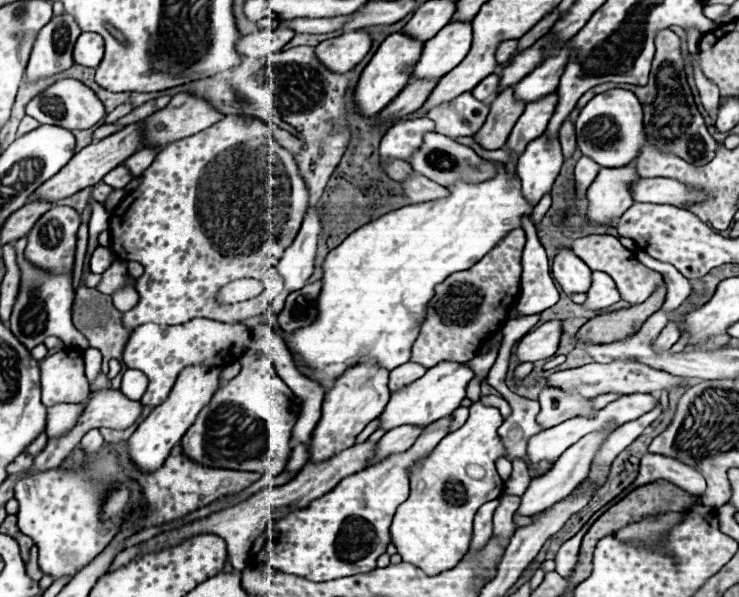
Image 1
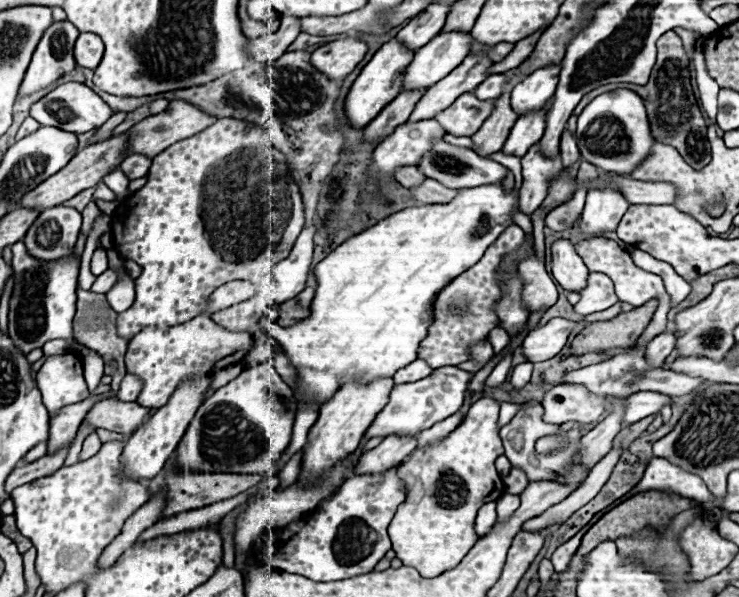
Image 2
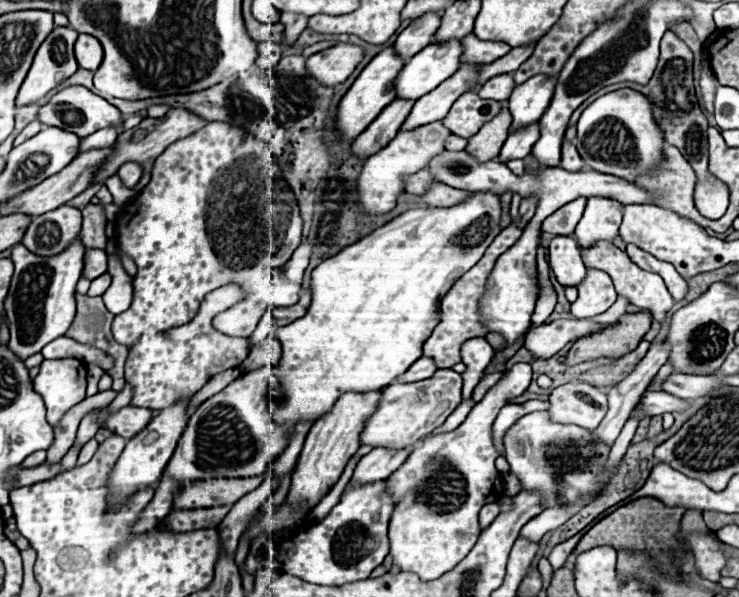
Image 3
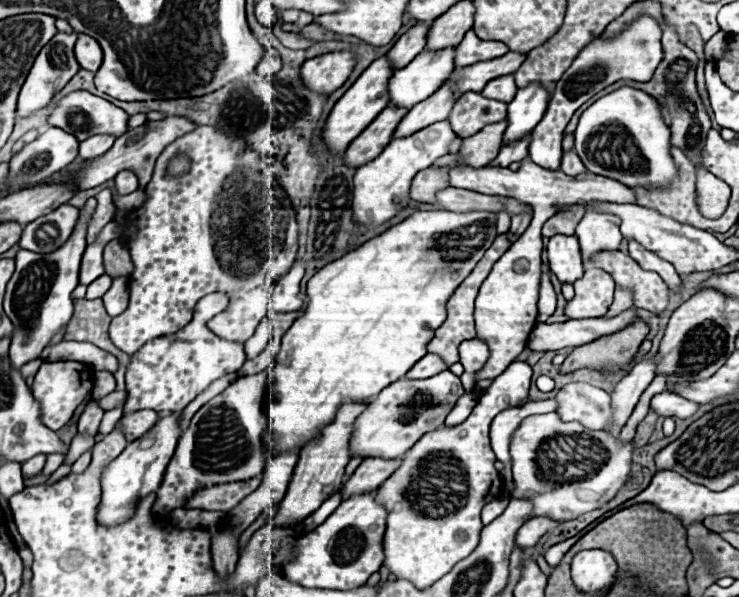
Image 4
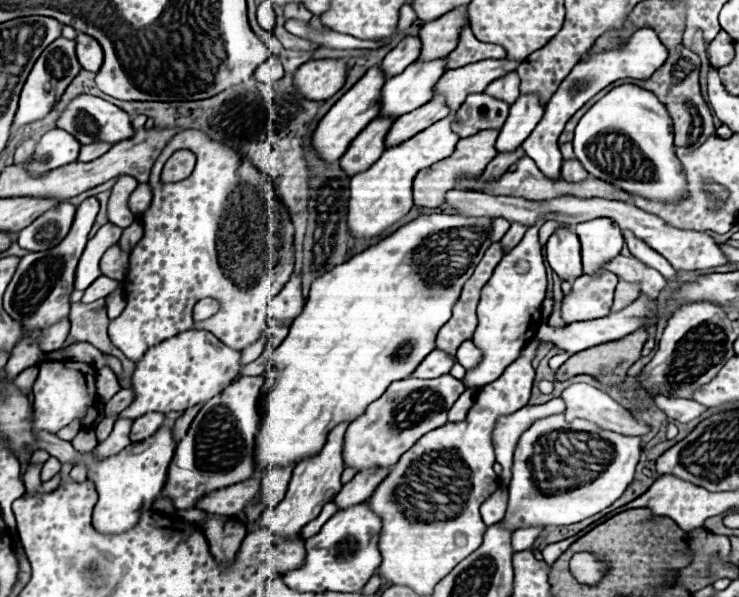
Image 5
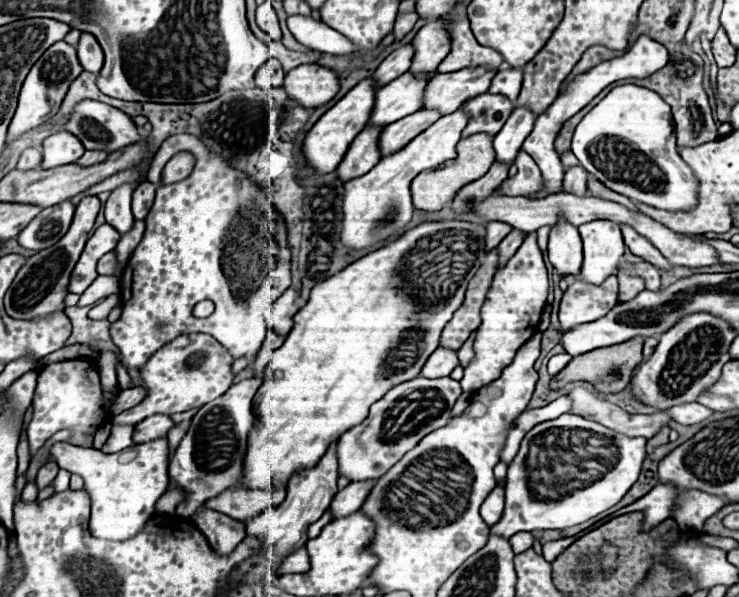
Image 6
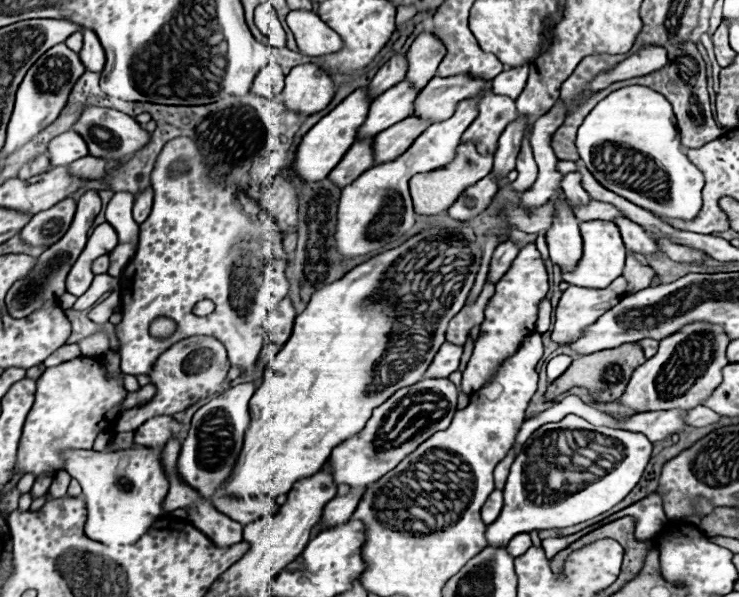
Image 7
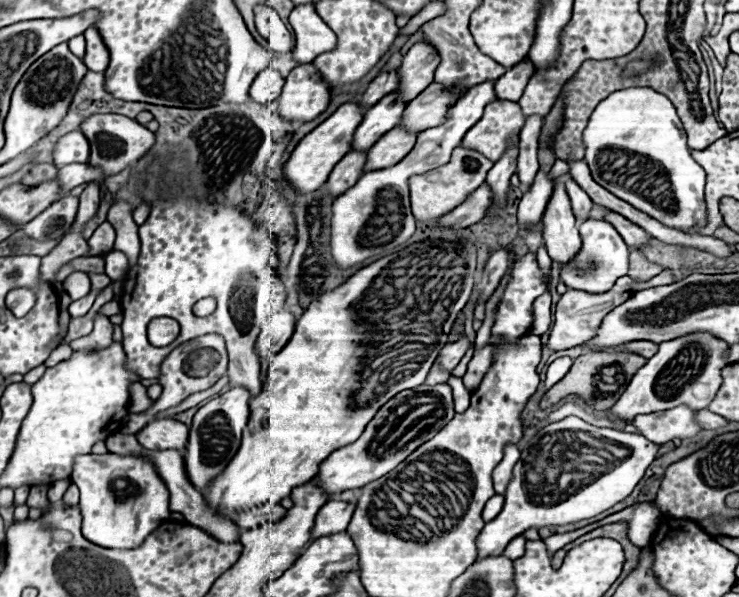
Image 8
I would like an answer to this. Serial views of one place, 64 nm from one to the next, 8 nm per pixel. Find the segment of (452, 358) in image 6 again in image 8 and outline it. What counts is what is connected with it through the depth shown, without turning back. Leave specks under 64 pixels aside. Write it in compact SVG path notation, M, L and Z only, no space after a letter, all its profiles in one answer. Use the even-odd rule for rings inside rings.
M462 338L462 340L458 340L458 342L448 342L448 344L442 348L440 356L438 356L440 368L452 372L452 370L458 366L458 362L462 360L464 352L468 350L468 346L470 346L468 338Z

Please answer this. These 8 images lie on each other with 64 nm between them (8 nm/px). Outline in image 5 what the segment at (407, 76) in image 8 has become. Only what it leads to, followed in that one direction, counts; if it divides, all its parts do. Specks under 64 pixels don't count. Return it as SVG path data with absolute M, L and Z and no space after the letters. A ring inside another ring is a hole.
M460 6L458 10L450 10L450 14L444 14L442 18L424 24L420 30L422 52L418 60L448 56L448 52L452 52L458 44L458 34L468 22L468 6Z

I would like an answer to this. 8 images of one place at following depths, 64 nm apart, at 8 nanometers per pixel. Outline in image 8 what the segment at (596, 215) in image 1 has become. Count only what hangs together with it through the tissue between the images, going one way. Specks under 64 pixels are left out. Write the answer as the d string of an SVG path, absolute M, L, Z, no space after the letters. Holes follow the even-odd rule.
M586 220L580 224L582 248L578 256L560 272L560 280L574 290L602 294L614 286L620 276L628 274L628 246L606 220Z

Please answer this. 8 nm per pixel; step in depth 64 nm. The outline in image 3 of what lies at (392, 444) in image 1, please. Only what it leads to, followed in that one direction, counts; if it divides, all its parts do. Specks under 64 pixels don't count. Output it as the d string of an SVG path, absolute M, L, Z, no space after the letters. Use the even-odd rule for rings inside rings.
M406 446L406 450L386 450L386 448L378 448L368 452L366 456L360 458L354 476L352 476L352 484L364 484L364 482L376 482L376 480L386 480L394 470L398 470L404 460L408 458L408 454L414 450L414 446Z

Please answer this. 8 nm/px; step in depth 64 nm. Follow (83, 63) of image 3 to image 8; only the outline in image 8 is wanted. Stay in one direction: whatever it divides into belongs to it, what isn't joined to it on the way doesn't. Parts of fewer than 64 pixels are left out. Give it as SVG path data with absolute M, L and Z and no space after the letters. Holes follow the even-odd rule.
M90 26L90 30L84 32L84 38L86 38L86 54L82 58L84 64L88 66L88 70L104 72L108 68L110 52L108 52L108 48L102 42L100 32L94 26Z

